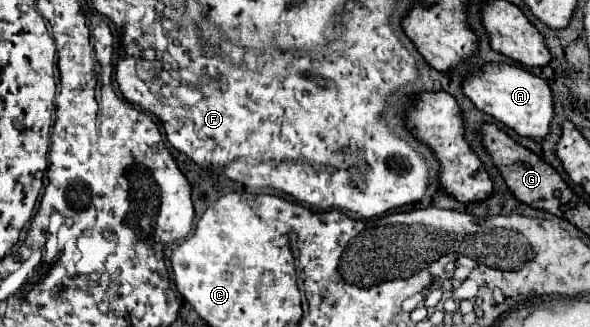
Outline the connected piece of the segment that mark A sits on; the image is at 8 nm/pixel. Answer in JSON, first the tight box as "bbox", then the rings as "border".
{"bbox":[463,63,555,141],"border":[[[505,63],[485,65],[477,75],[463,81],[463,93],[475,103],[477,109],[495,117],[499,123],[507,125],[521,137],[541,141],[551,133],[551,121],[555,115],[553,93],[541,77],[521,67]]]}

